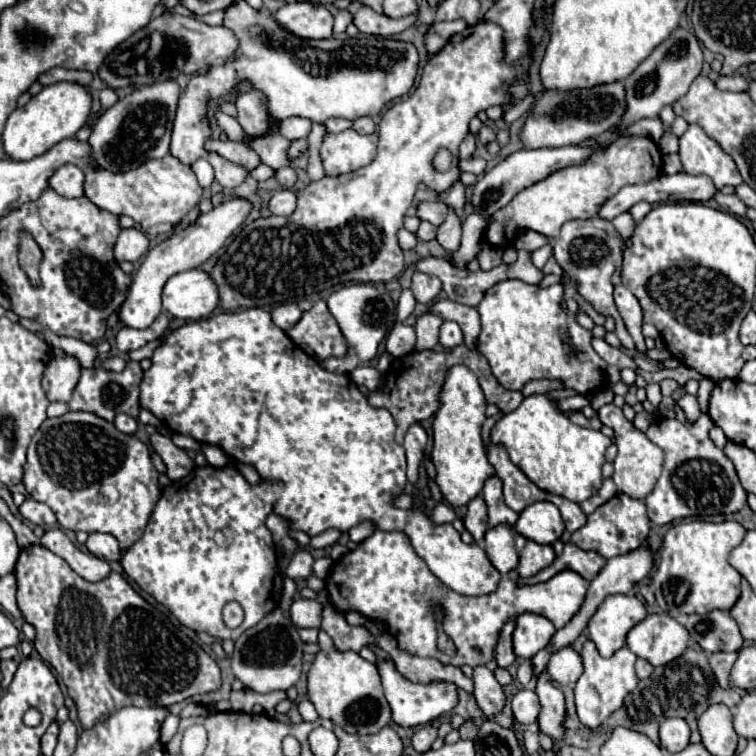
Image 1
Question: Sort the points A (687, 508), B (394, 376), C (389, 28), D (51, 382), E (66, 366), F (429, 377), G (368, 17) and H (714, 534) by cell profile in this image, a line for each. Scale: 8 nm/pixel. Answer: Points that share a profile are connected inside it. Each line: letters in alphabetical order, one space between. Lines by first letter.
A
B F
C G
D E
H

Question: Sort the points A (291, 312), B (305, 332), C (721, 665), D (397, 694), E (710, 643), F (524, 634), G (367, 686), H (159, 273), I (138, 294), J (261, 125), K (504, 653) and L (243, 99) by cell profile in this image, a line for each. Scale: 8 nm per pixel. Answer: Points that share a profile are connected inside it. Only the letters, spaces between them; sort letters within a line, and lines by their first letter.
A
B
C
D
E
F
G
H I
J L
K

